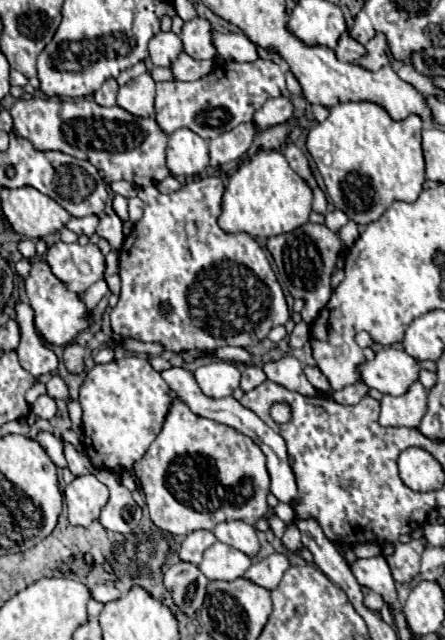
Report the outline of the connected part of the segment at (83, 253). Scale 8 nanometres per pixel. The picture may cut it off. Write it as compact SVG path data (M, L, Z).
M58 241L46 251L46 263L76 293L84 293L96 279L104 279L106 271L106 259L94 243L66 245Z

